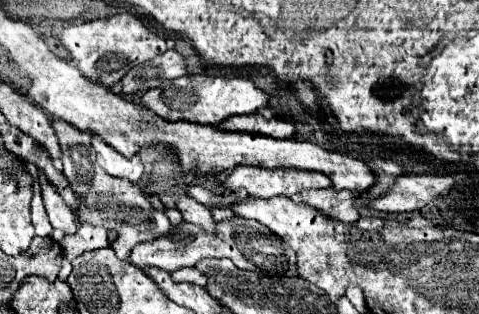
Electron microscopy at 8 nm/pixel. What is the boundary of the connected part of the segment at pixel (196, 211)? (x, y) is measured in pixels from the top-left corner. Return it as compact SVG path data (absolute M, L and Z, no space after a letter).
M181 195L181 197L177 197L175 205L177 205L177 209L181 211L181 215L183 215L183 219L185 219L187 223L199 225L199 227L203 227L203 229L207 229L207 231L213 231L213 229L215 229L215 225L213 225L215 219L211 217L209 207L201 205L201 203L195 201L193 197Z

